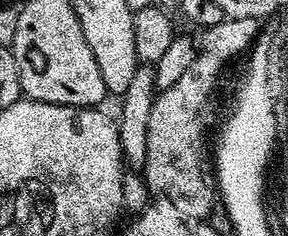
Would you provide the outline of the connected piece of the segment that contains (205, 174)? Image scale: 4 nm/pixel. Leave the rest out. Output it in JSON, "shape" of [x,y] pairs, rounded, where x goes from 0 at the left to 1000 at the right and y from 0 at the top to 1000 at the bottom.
{"shape":[[[785,76],[722,114],[712,144],[712,212],[594,356],[594,373],[542,403],[521,525],[510,542],[510,661],[497,733],[503,784],[535,826],[594,847],[622,898],[660,932],[712,932],[740,890],[740,852],[760,839],[747,784],[747,720],[733,699],[733,585],[726,547],[753,500],[753,343],[806,246],[861,216],[899,148],[896,81]]]}

